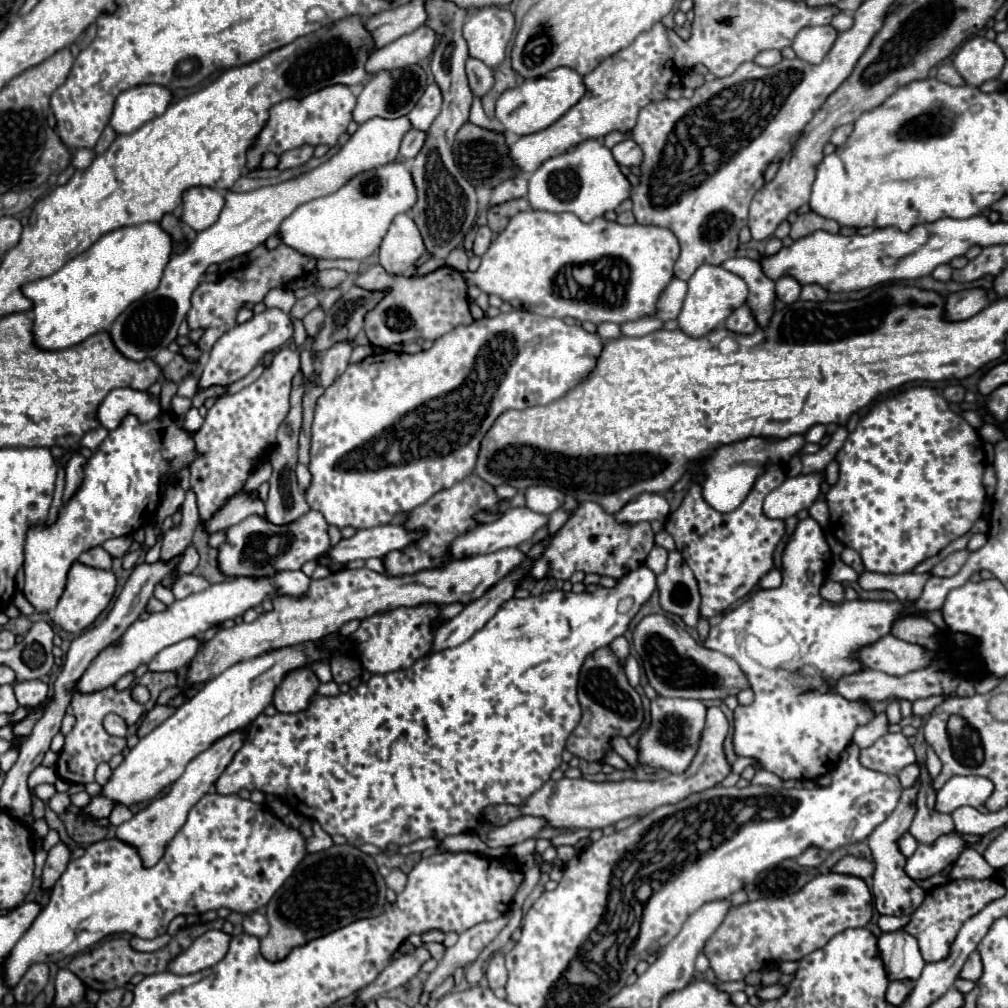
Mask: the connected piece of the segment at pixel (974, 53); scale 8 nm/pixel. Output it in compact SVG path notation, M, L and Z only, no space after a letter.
M972 37L958 49L952 63L968 85L980 87L1000 75L1004 61L1006 57L994 41L986 37Z

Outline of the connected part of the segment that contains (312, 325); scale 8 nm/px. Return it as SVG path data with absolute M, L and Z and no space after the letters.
M318 305L314 311L310 311L310 313L302 319L302 323L304 323L304 327L306 327L306 335L308 335L310 341L314 341L314 337L316 337L318 331L322 329L324 317L326 317L326 311Z

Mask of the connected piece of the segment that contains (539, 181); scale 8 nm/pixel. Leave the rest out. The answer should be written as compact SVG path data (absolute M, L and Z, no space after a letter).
M592 139L582 141L580 145L572 147L568 153L544 161L544 165L540 165L530 175L530 183L528 183L528 201L530 201L532 209L550 211L550 213L570 211L570 213L578 215L582 221L592 221L594 217L602 217L606 211L614 211L628 197L630 197L630 183L628 183L628 179L620 173L618 163L614 161L610 149L606 149L598 139L596 141L592 141Z

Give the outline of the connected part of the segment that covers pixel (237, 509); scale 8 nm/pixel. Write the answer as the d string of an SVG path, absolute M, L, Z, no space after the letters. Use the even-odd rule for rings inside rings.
M238 493L236 497L232 497L232 501L226 501L224 509L220 509L220 513L216 513L216 517L206 521L204 527L208 529L208 533L216 533L216 531L228 529L228 527L244 521L248 515L264 517L266 515L264 503L256 497L256 493L252 493L252 495Z

